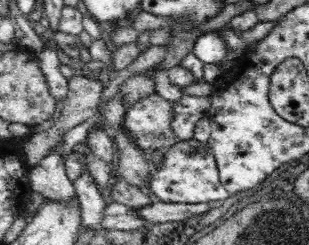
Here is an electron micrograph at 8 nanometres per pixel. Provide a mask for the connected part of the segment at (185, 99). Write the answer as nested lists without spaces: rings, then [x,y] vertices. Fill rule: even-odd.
[[[183,94],[177,101],[171,102],[173,106],[174,119],[171,123],[173,134],[179,140],[187,141],[193,139],[196,123],[207,115],[211,99],[209,96],[191,96]]]

